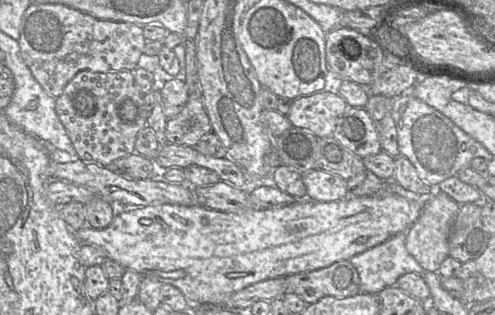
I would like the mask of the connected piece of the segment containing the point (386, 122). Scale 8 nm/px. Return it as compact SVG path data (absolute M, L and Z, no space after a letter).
M371 95L364 107L378 132L382 150L393 156L400 155L395 122L392 118L391 98L383 95Z

